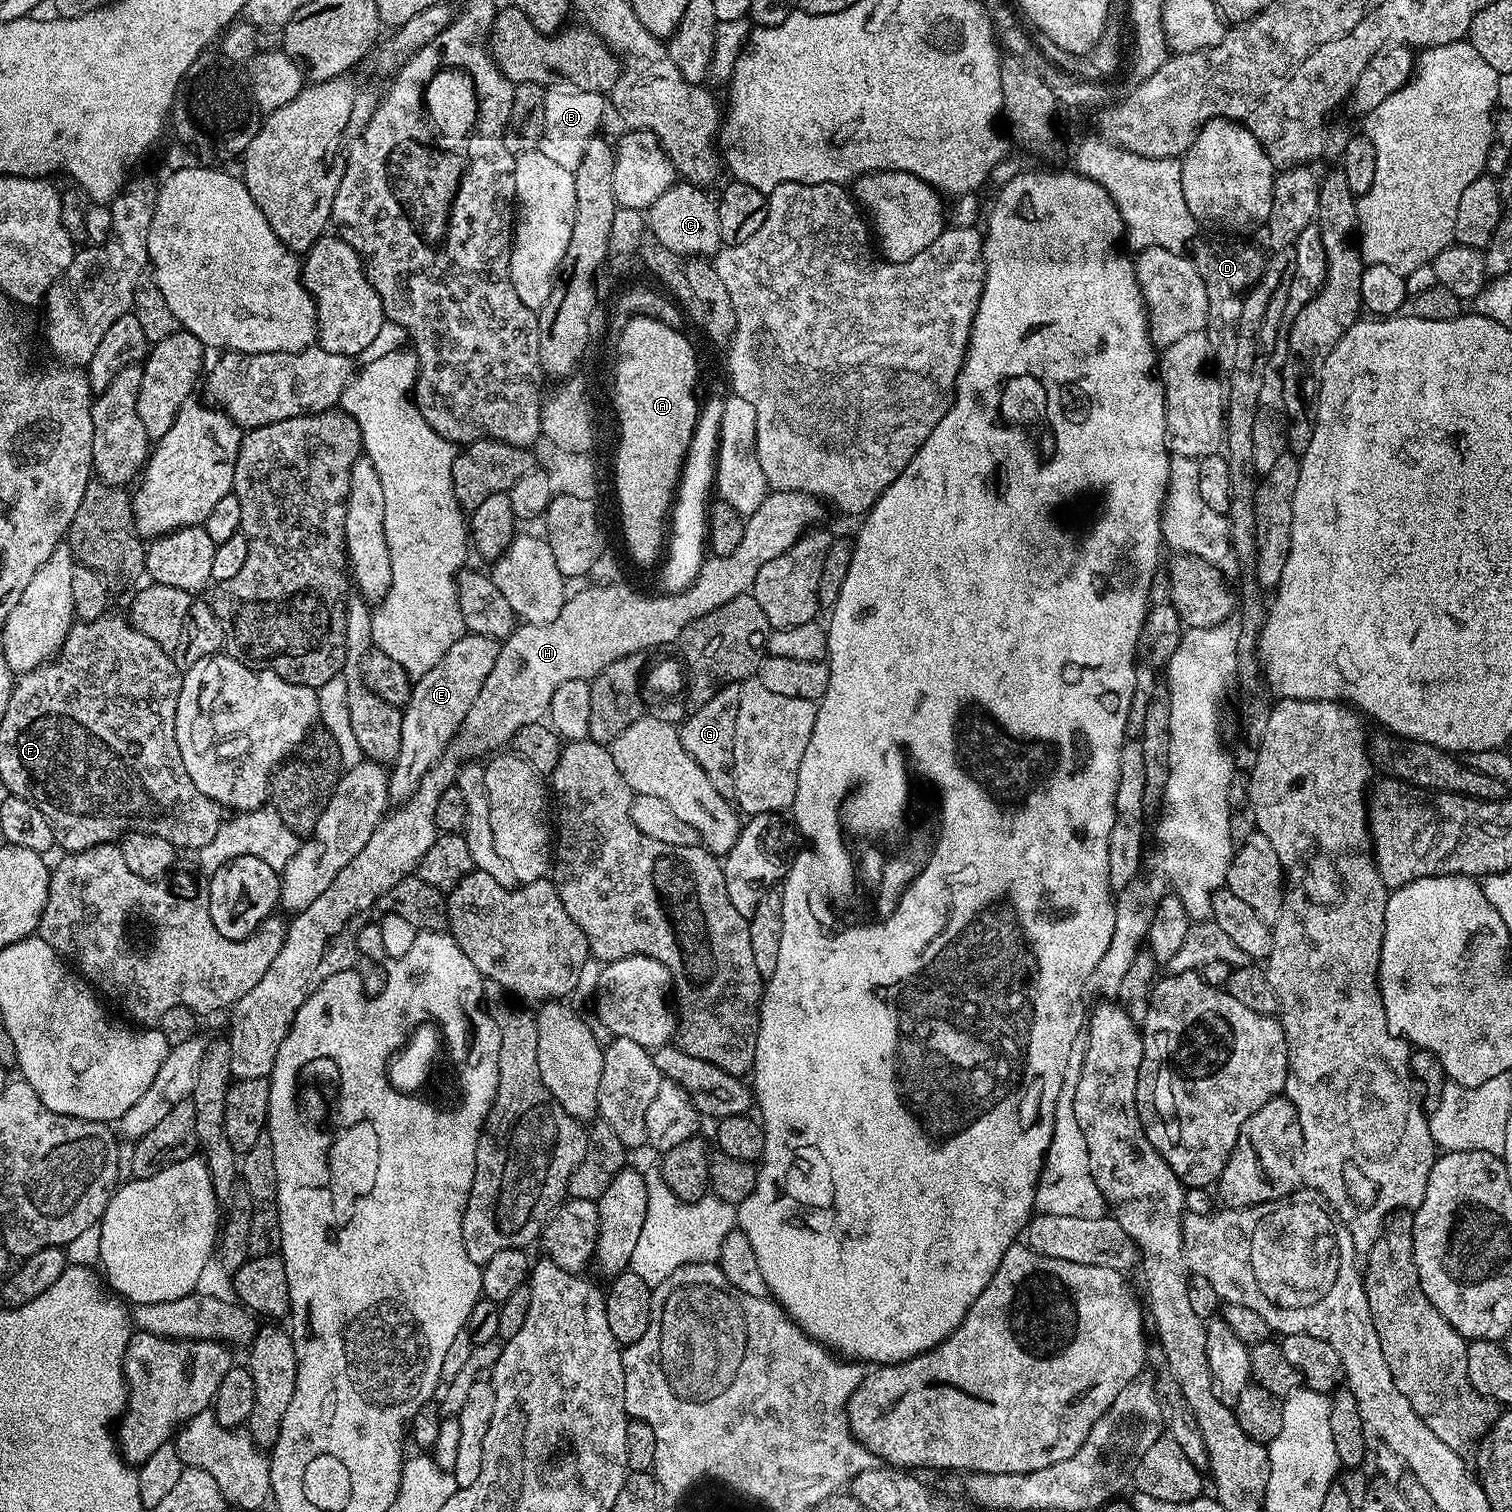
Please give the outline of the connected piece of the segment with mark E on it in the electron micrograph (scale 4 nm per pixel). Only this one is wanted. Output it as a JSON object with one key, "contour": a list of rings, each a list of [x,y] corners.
{"contour":[[[467,632],[446,651],[434,668],[413,683],[410,702],[402,710],[399,753],[389,771],[388,796],[391,803],[407,801],[425,774],[441,759],[494,668],[500,645],[489,636]]]}

